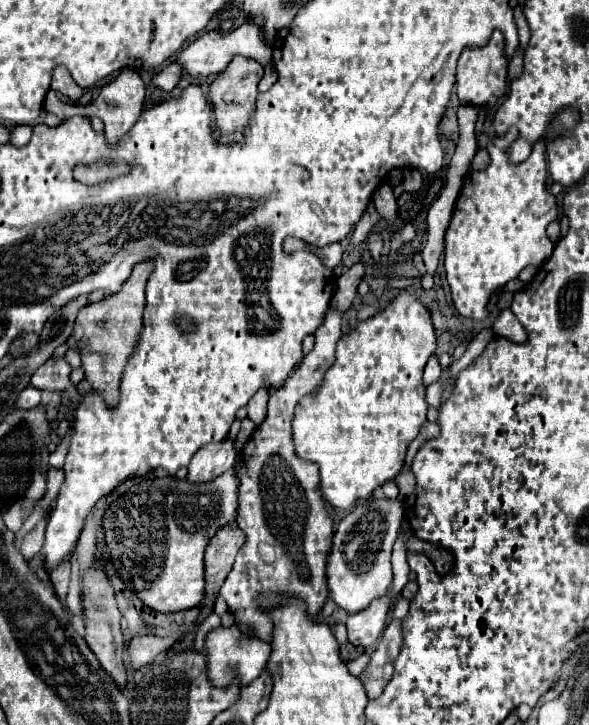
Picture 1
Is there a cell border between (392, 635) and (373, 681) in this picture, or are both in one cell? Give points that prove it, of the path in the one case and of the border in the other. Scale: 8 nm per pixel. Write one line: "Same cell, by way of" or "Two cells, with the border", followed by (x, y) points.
Same cell, by way of (382, 648), (373, 669)

